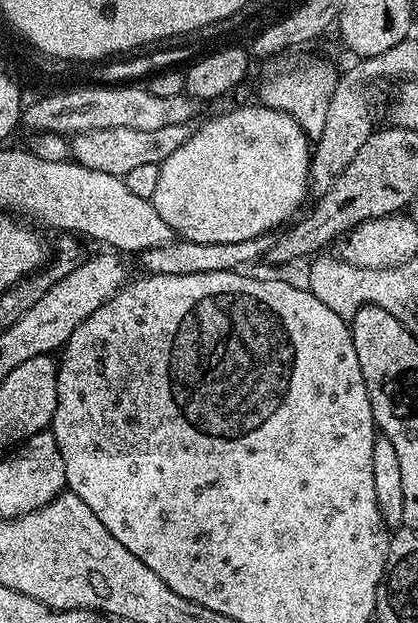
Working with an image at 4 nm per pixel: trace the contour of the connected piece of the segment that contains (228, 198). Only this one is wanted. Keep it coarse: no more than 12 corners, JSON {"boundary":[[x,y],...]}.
{"boundary":[[238,107],[161,163],[175,236],[248,241],[289,224],[311,140]]}

